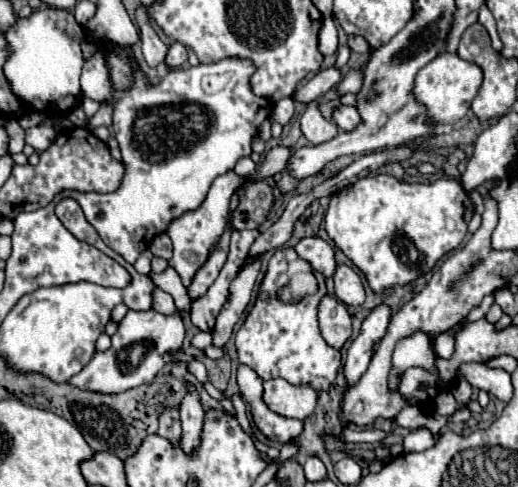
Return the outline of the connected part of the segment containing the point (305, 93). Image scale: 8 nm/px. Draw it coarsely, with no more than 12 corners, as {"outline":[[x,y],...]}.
{"outline":[[335,64],[321,68],[297,88],[293,98],[313,102],[337,86],[343,72]]}

